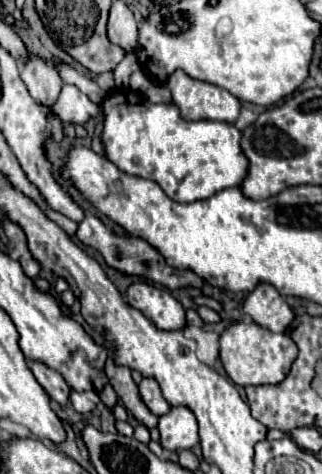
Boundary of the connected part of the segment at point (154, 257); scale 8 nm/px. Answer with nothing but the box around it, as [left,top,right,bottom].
[77,214,203,290]

